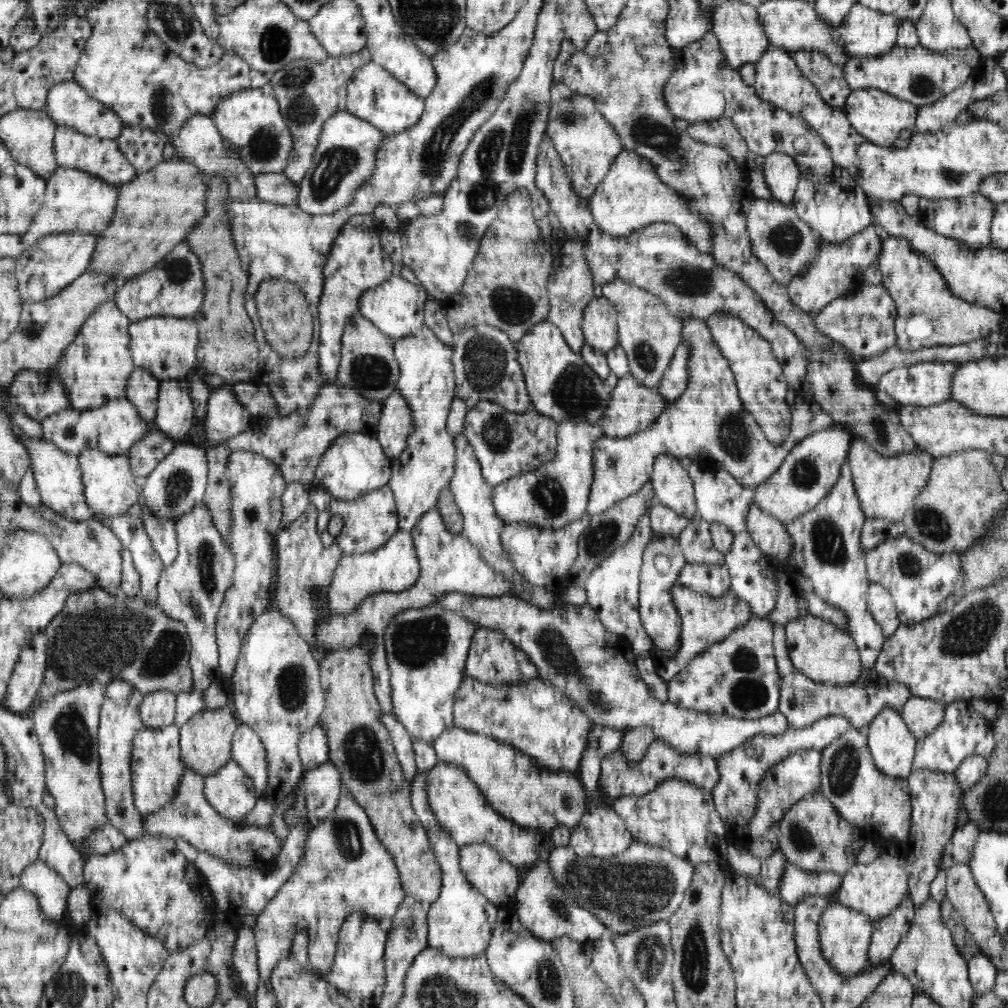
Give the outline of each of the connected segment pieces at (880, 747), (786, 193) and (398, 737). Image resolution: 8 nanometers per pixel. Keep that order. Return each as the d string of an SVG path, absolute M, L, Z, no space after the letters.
M883 707L869 727L868 749L876 769L896 781L909 779L918 740L910 733L901 712Z
M770 152L765 156L762 167L772 198L782 204L792 205L801 176L796 161L787 154Z
M382 711L380 721L382 721L384 728L390 734L396 758L400 763L400 769L402 769L402 775L410 783L411 788L415 777L419 774L415 761L414 747L412 747L413 736L410 735L409 730L400 725L400 722L396 721L393 714L387 714L386 711Z

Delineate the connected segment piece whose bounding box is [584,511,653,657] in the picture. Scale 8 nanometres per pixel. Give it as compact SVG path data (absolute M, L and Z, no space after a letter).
M647 511L636 524L632 538L611 552L590 573L585 584L587 603L598 613L606 630L616 640L626 639L635 656L649 656L653 640L648 636L639 615L639 574L646 544L653 536L651 520Z

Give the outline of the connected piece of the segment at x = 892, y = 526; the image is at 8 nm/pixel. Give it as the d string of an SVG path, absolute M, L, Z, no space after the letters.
M885 518L866 519L860 535L862 550L866 553L866 550L872 550L878 544L882 544L892 538L898 538L898 536L902 536L905 533L906 527L903 521L890 522Z

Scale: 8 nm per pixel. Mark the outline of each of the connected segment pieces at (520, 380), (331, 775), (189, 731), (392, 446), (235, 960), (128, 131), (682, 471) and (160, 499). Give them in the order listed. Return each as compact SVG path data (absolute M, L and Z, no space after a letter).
M493 326L468 327L454 337L455 394L466 403L468 410L480 401L493 401L496 406L513 413L523 413L532 408L517 354L516 343Z
M329 760L316 769L305 771L303 777L308 818L313 823L320 822L336 808L343 793L341 776L336 766Z
M228 708L205 709L194 714L179 730L181 757L186 768L208 777L216 774L231 759L231 745L238 722Z
M394 390L385 401L377 422L377 436L383 453L395 461L406 448L408 437L413 431L413 418L405 398Z
M245 927L236 932L232 947L232 966L236 967L241 985L248 994L257 993L260 975L258 955L252 928Z
M126 125L115 141L137 174L148 172L164 161L162 150L166 138L150 129Z
M660 454L654 462L650 480L660 505L686 518L699 518L692 478L678 458Z
M176 443L170 454L167 454L148 475L143 489L144 506L142 509L149 510L156 517L174 519L190 512L203 503L207 487L208 458L206 450L194 445Z

